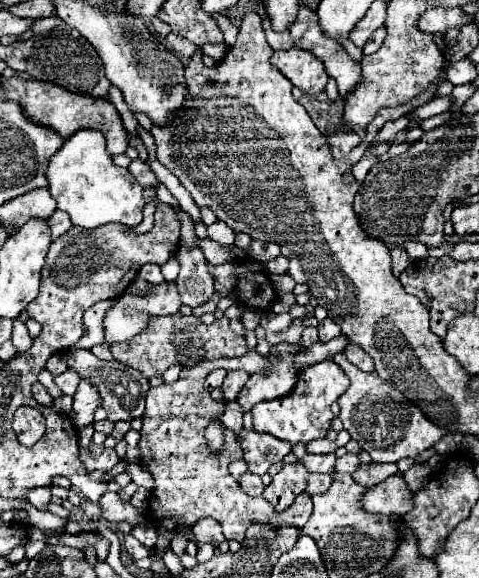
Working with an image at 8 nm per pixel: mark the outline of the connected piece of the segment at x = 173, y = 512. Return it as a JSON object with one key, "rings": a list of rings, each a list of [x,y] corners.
{"rings":[[[248,350],[239,358],[216,358],[200,362],[196,366],[182,368],[180,378],[174,384],[162,384],[148,390],[146,412],[142,416],[144,426],[140,430],[140,462],[156,480],[156,488],[150,496],[148,506],[150,520],[160,522],[162,518],[182,518],[188,522],[188,526],[194,526],[196,520],[210,516],[222,524],[226,540],[236,542],[244,542],[246,530],[252,524],[270,524],[274,528],[294,526],[300,530],[312,514],[312,500],[310,496],[306,496],[306,492],[304,496],[298,496],[298,500],[294,500],[294,504],[286,512],[274,516],[274,510],[270,508],[270,504],[266,504],[264,498],[252,498],[240,492],[238,482],[228,472],[228,464],[242,458],[238,437],[234,433],[225,433],[223,450],[212,452],[208,448],[204,430],[208,422],[218,420],[225,410],[224,403],[214,401],[210,392],[204,390],[204,378],[216,368],[235,368],[252,375],[266,368],[266,356],[260,356],[256,350]]]}

